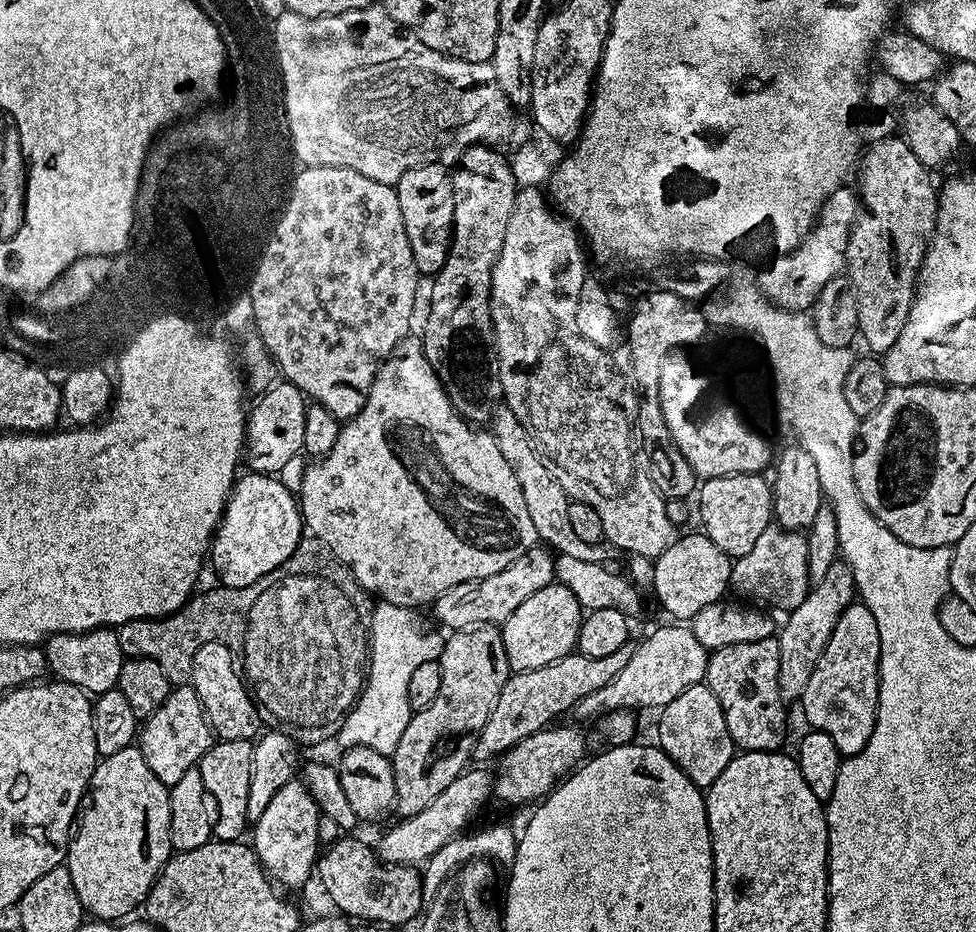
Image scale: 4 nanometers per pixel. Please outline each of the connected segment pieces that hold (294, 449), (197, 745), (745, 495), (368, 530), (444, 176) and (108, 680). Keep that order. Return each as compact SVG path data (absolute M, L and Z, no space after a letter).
M280 380L273 383L271 388L265 389L259 395L254 408L249 409L245 421L245 457L253 473L275 475L290 459L298 456L304 449L307 399L292 383Z
M191 683L175 685L169 691L166 702L162 702L162 706L146 717L138 728L138 747L142 758L146 758L146 766L154 770L165 786L177 784L186 770L197 767L213 743L213 730Z
M734 474L733 476L719 476L718 478L704 480L701 485L701 488L700 485L698 488L698 496L700 492L698 520L700 516L700 524L704 527L701 528L703 535L708 536L710 542L714 542L714 546L718 546L718 550L725 552L729 558L748 554L750 550L753 550L754 542L758 542L758 537L769 528L774 520L772 490L769 481L760 474Z
M409 334L400 340L395 352L380 365L362 410L354 419L343 421L338 442L334 442L334 446L326 455L307 465L298 491L298 501L305 529L322 542L326 542L326 546L330 546L333 554L351 570L352 576L362 585L365 592L371 594L377 601L413 610L420 610L423 604L435 605L437 598L446 594L450 586L458 586L462 582L478 578L490 578L490 574L506 570L506 566L510 566L514 558L522 558L526 550L535 548L538 544L534 521L530 519L530 514L526 510L526 501L522 498L522 486L518 486L518 478L514 478L510 462L502 458L502 450L498 450L498 442L492 437L491 431L473 426L456 413L438 374L434 374L426 358L423 339L416 334Z
M443 164L414 166L414 170L406 170L406 174L402 174L394 187L398 206L402 206L402 222L406 226L406 238L410 238L416 271L424 278L435 277L446 262L448 247L452 241L454 194L449 169Z
M95 628L89 632L57 632L43 641L44 657L48 672L55 679L65 680L83 688L89 694L108 692L120 683L120 671L126 659L122 646L118 646L115 631L110 628Z

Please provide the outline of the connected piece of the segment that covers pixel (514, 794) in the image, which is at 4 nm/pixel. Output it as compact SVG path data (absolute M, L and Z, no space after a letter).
M549 726L541 732L530 734L519 740L513 748L509 748L499 757L497 768L494 768L494 792L504 804L528 804L531 800L543 801L544 797L557 787L585 759L584 751L588 748L588 740L576 728L556 728Z

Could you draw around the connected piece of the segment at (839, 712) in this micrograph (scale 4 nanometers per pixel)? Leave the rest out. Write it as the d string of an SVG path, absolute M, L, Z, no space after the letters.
M853 602L845 609L844 613L837 620L837 625L833 628L833 634L826 644L825 650L822 651L821 657L818 658L814 666L813 673L810 674L810 680L806 683L805 692L798 699L799 706L804 707L804 716L808 719L807 727L809 729L821 732L822 734L830 734L830 739L834 742L834 746L838 746L841 757L847 758L858 754L866 746L866 742L870 742L870 734L874 734L874 726L876 725L876 715L878 714L878 694L880 693L880 635L878 634L878 622L874 622L874 614L870 614L870 610L863 602Z

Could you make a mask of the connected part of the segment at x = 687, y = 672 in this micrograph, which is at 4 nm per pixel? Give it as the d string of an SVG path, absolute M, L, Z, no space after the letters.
M684 624L662 626L633 647L630 661L603 688L582 698L572 714L584 720L618 708L658 710L674 700L682 690L703 683L707 677L709 651L698 642L691 627Z

